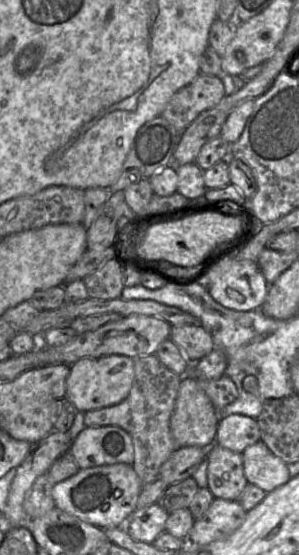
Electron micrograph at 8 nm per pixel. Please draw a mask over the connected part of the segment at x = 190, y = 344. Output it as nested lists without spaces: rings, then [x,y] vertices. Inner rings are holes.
[[[202,325],[172,326],[170,339],[191,364],[200,361],[216,348],[212,335]]]

